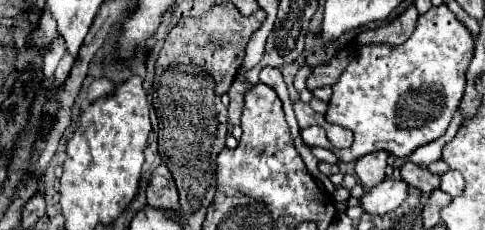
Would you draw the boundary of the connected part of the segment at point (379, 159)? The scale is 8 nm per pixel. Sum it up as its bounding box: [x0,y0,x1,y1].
[354,153,388,191]

